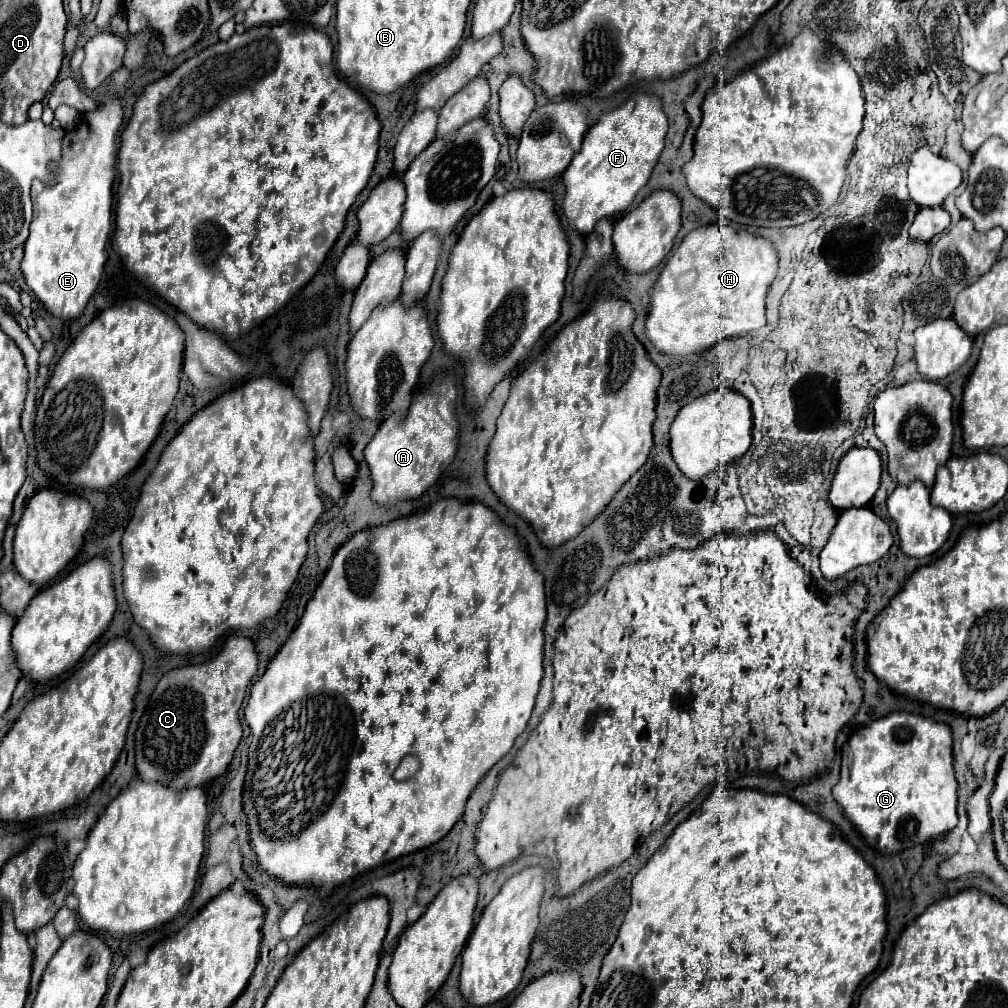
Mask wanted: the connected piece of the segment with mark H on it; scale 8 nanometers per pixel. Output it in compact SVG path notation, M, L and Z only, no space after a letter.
M713 223L707 227L697 227L681 241L679 249L669 257L659 279L649 291L651 311L645 325L649 341L655 345L657 351L665 355L685 357L691 353L705 351L727 337L761 329L765 325L765 295L777 271L779 255L771 241L757 235L749 235L745 231L737 233L729 225Z

